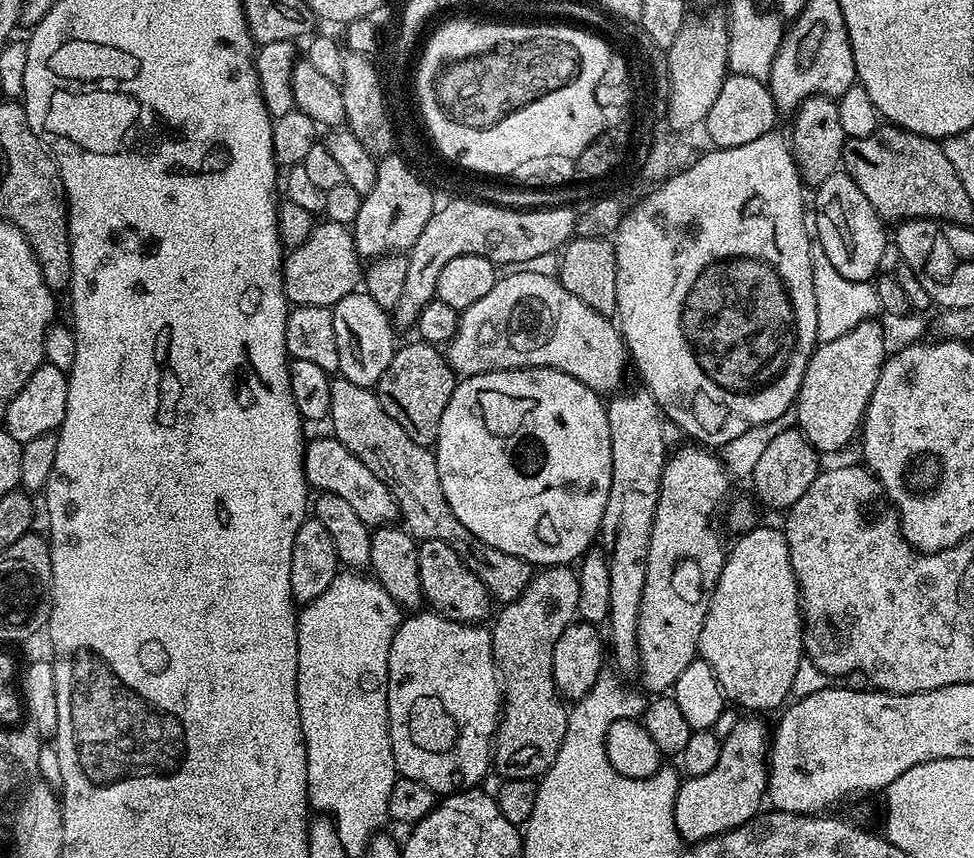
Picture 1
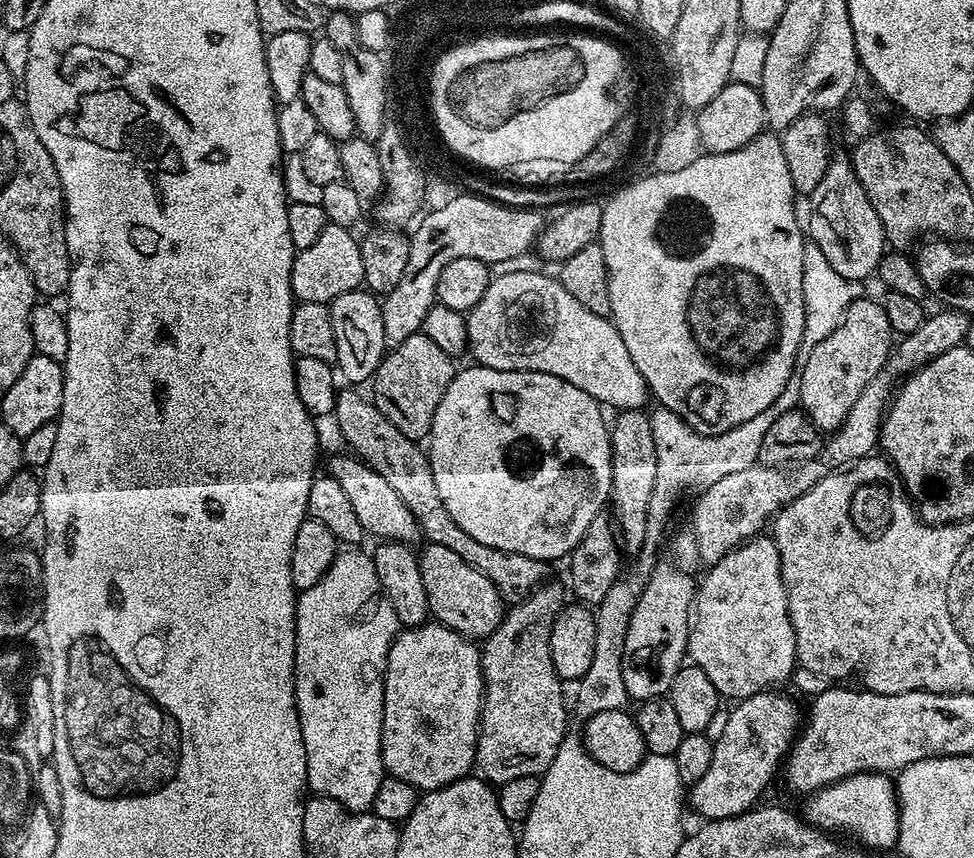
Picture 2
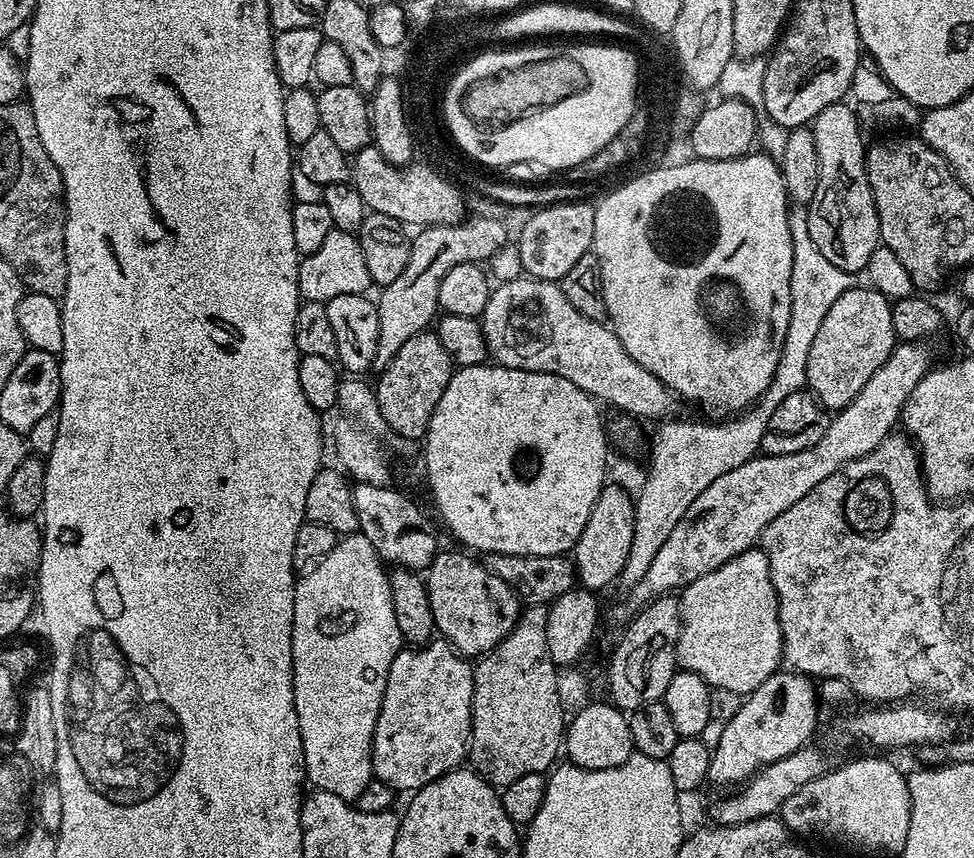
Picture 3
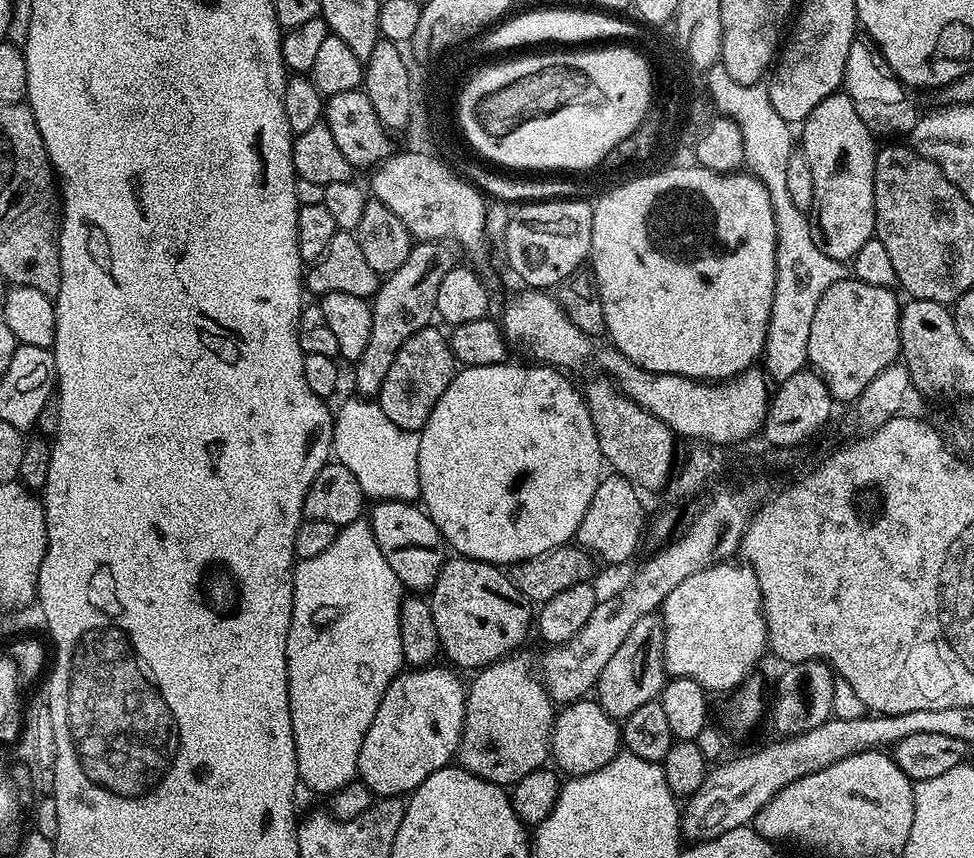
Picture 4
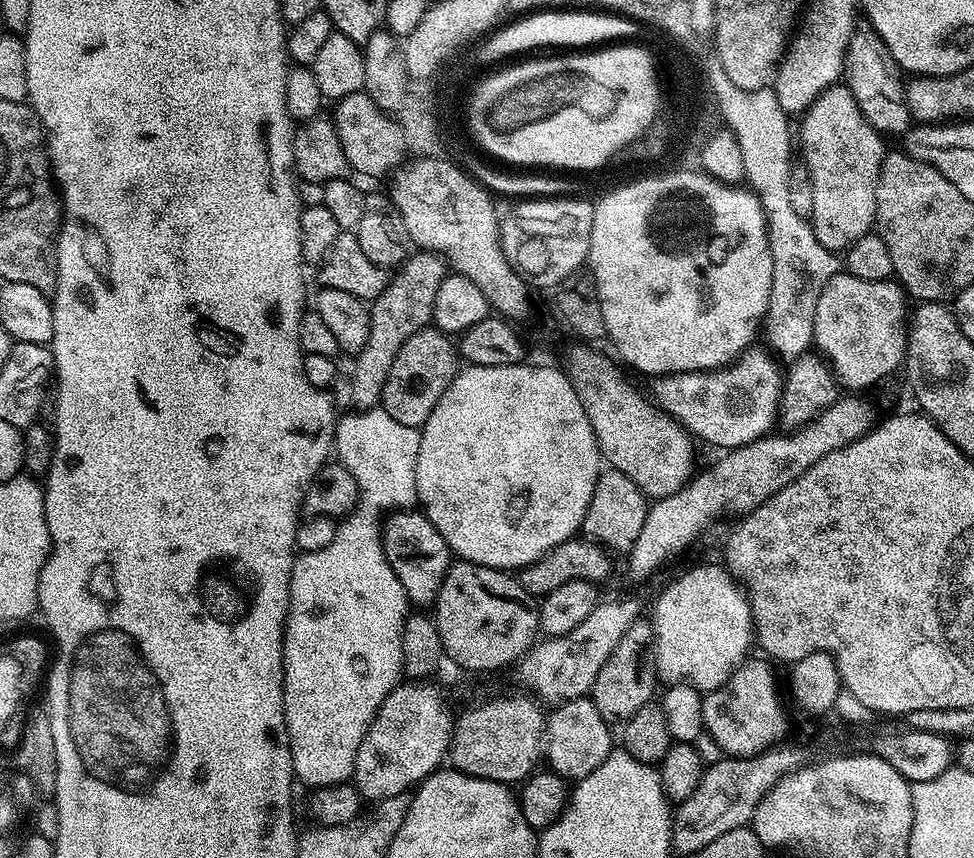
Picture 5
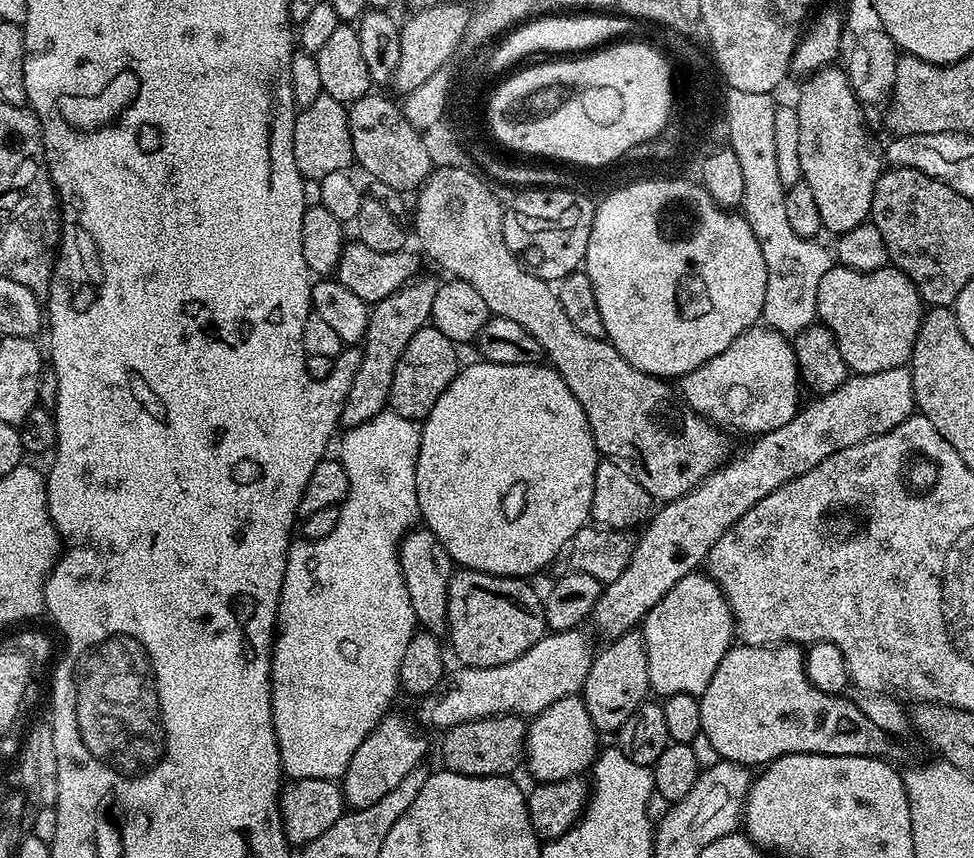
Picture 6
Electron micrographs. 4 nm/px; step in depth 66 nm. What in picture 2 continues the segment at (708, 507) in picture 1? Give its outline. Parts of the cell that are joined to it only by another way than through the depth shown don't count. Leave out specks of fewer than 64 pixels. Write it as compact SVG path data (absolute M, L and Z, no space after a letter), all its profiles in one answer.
M657 563L650 574L650 582L646 582L634 606L630 626L624 635L622 682L626 682L629 697L636 702L667 697L678 670L686 664L698 584L687 576L689 573L683 567L673 564Z

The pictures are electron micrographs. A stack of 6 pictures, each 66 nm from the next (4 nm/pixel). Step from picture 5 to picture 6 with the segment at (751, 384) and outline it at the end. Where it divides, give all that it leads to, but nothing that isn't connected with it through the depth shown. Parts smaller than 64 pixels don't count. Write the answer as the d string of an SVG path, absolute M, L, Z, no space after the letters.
M767 326L749 328L734 338L722 354L710 358L678 380L679 395L692 411L717 426L751 434L769 432L794 419L802 407L800 388L802 392L795 347L787 335Z

